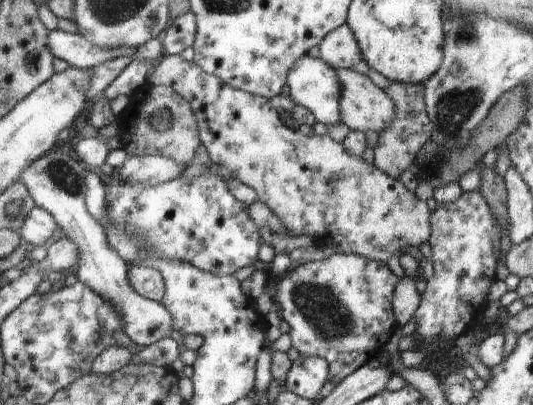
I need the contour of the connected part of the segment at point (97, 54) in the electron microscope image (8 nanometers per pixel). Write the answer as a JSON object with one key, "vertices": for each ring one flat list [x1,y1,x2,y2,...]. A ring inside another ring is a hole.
{"vertices":[[59,28,54,29,49,35,47,45,50,51,53,51,59,59,66,61,71,67,89,70,117,56,132,56,136,50,136,48,125,46,106,50,91,43,81,34,65,32]]}

